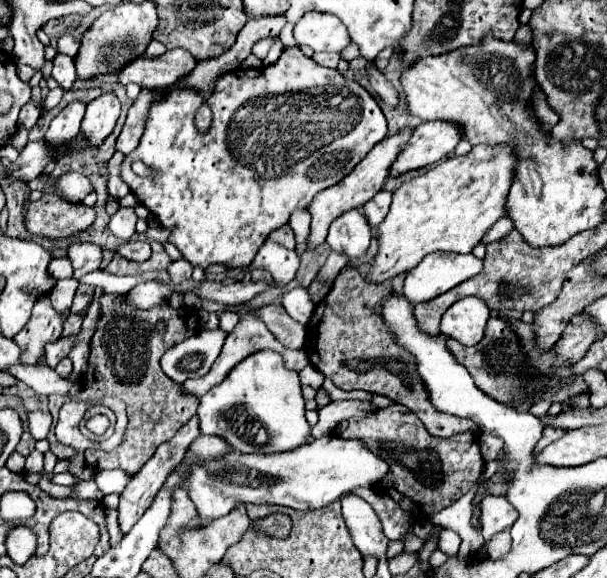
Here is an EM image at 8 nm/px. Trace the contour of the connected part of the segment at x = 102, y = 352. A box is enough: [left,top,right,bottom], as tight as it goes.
[85,293,201,475]

